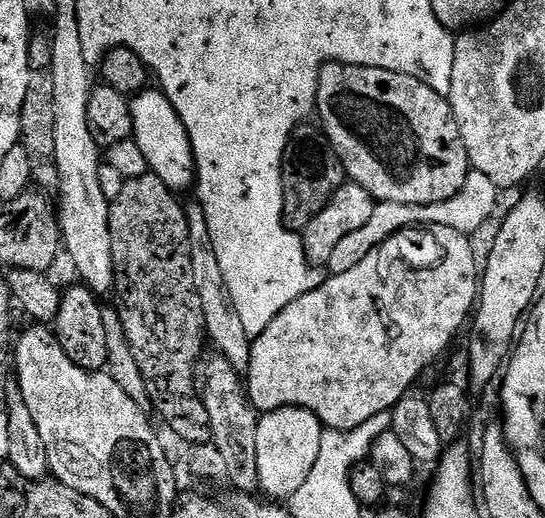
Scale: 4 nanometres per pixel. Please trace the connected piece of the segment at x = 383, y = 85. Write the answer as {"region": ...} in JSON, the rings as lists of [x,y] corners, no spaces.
{"region":[[[333,61],[324,65],[319,73],[317,117],[323,120],[322,132],[335,156],[342,161],[348,178],[365,187],[374,195],[376,202],[406,205],[445,203],[465,188],[467,177],[473,172],[450,100],[433,91],[422,77]]]}

